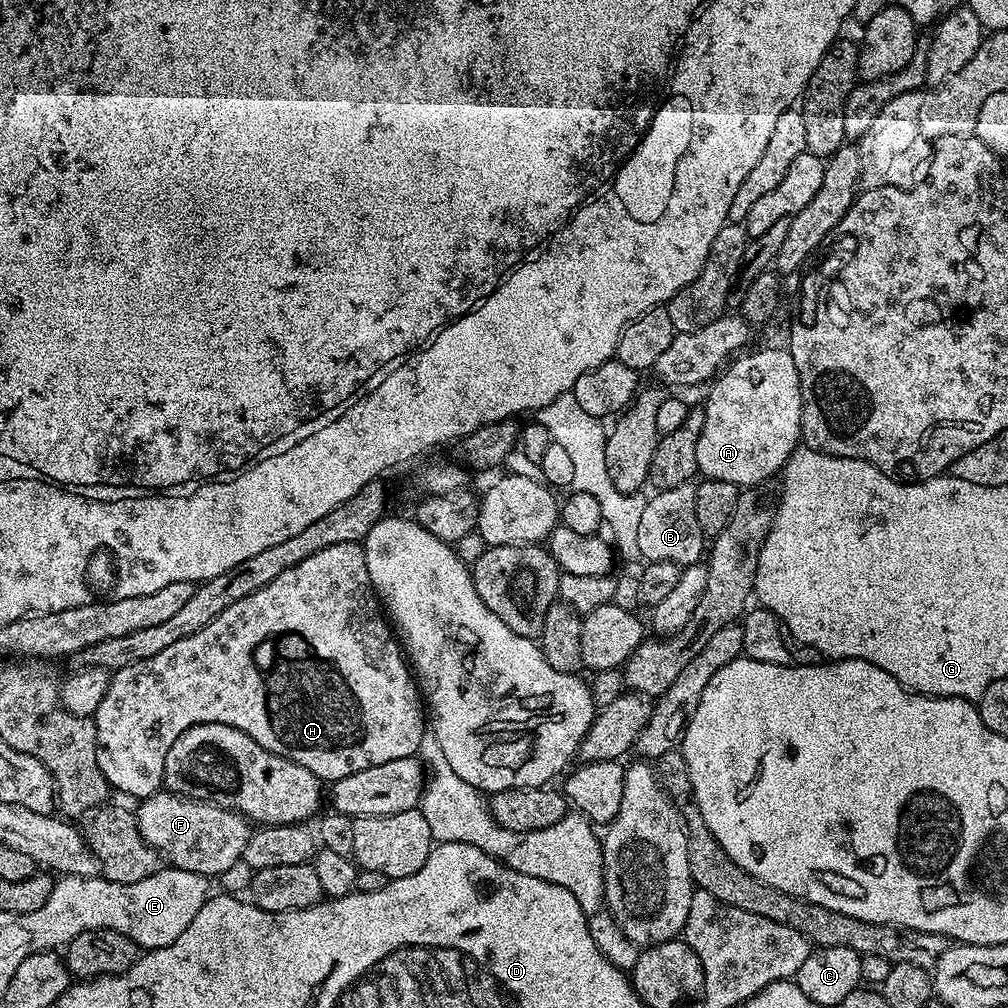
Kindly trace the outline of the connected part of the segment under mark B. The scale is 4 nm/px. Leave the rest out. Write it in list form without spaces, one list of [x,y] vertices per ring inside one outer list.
[[[692,482],[662,488],[648,496],[648,505],[642,510],[638,525],[638,550],[642,550],[645,561],[670,562],[679,566],[701,563],[706,552],[706,537],[702,526],[698,526],[695,497],[696,484]]]

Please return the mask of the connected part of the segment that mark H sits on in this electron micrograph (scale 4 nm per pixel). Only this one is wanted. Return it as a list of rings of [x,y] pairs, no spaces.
[[[338,542],[338,546],[326,546],[326,550],[318,550],[318,554],[312,554],[310,558],[298,562],[298,566],[282,570],[282,574],[278,574],[278,578],[274,578],[270,586],[262,586],[262,590],[222,610],[222,614],[218,614],[214,622],[202,626],[198,634],[190,634],[182,638],[182,642],[174,642],[174,646],[154,654],[154,658],[146,658],[146,662],[127,664],[126,667],[111,673],[108,689],[102,702],[98,702],[94,719],[98,770],[102,770],[102,774],[115,791],[117,788],[128,796],[136,796],[135,798],[150,796],[154,786],[163,785],[166,754],[170,754],[170,746],[178,742],[183,732],[199,724],[234,726],[250,734],[250,738],[254,738],[254,742],[258,742],[258,746],[262,746],[266,751],[298,762],[298,766],[306,766],[324,782],[341,780],[346,778],[346,774],[358,774],[358,770],[366,770],[370,766],[382,766],[382,762],[394,762],[394,758],[416,756],[426,731],[426,708],[422,703],[422,693],[372,588],[363,547],[350,542]]]

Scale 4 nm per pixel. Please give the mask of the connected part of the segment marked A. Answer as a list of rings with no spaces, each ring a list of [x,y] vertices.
[[[784,346],[751,352],[737,355],[707,389],[708,401],[702,404],[706,422],[698,438],[699,471],[709,480],[737,486],[768,482],[764,480],[783,469],[802,440],[802,394],[794,358]]]

